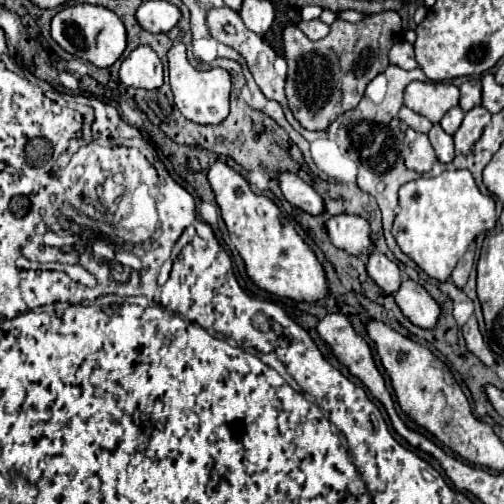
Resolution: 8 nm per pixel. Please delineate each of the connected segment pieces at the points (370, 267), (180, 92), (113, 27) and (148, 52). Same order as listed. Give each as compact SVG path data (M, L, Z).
M372 252L368 256L366 272L388 294L392 294L394 290L398 290L398 286L402 284L398 266L392 260L388 260L384 254L380 254L380 252Z
M174 44L168 52L168 72L170 72L170 88L174 94L174 104L192 122L198 124L220 124L228 116L228 100L230 100L230 74L222 68L196 70L190 66L186 58L186 46Z
M92 4L66 6L52 18L50 32L52 32L52 38L66 52L92 62L98 68L112 66L126 48L126 28L122 20L104 6L92 6Z
M138 46L132 50L122 66L120 66L120 80L126 86L154 90L162 86L162 62L150 46Z

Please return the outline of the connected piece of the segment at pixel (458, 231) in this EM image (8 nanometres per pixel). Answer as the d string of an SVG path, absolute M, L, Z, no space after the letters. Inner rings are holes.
M446 170L434 178L418 178L400 188L400 212L392 236L400 250L430 278L446 282L470 242L496 226L494 200L482 196L468 170Z

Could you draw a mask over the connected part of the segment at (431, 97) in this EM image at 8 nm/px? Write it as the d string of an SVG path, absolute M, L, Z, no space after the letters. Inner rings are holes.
M410 82L404 92L404 104L438 124L450 108L458 106L458 88L450 82Z

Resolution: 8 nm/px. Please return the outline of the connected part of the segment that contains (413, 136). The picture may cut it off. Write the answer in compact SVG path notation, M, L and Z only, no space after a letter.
M406 130L406 138L404 138L404 148L402 148L402 156L406 160L406 166L418 174L426 174L432 170L432 164L436 162L436 154L434 148L430 146L430 140L426 134L414 132L414 130Z

